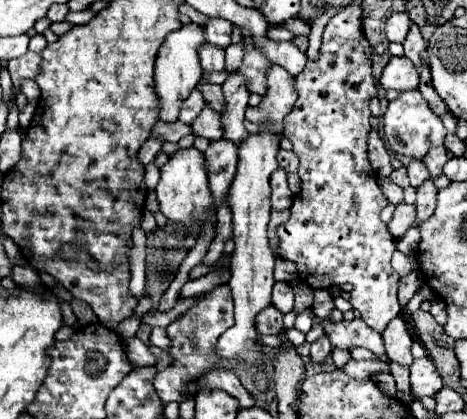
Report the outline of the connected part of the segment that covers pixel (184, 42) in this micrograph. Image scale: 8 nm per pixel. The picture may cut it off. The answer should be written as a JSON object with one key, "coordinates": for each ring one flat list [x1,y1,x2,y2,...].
{"coordinates":[[190,22,184,24,180,30,174,30,166,36,166,42,162,44,156,60,156,94,160,96,160,120,164,122,176,122,178,120,178,110,182,100,188,98,192,88,198,86,200,76,204,70,200,68,200,56,198,50,204,44,204,28]]}

